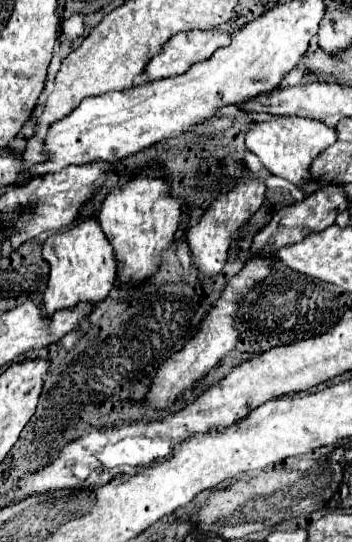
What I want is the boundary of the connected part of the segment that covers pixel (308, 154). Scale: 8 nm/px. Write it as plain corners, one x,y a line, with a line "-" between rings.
272,117
262,123
254,123
246,133
246,147
260,159
260,163
282,179
288,179
296,185
316,183
316,177
310,173
312,161
330,145
336,143
336,129
324,125
316,119
304,117

